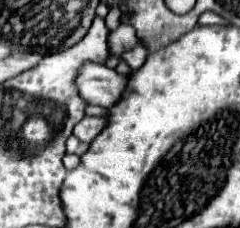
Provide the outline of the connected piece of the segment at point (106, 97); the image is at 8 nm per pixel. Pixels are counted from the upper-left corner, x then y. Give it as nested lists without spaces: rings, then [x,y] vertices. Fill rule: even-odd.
[[[84,62],[78,68],[74,86],[86,104],[110,108],[114,102],[118,102],[126,80],[126,76],[120,76],[116,70],[110,70],[104,64]]]

